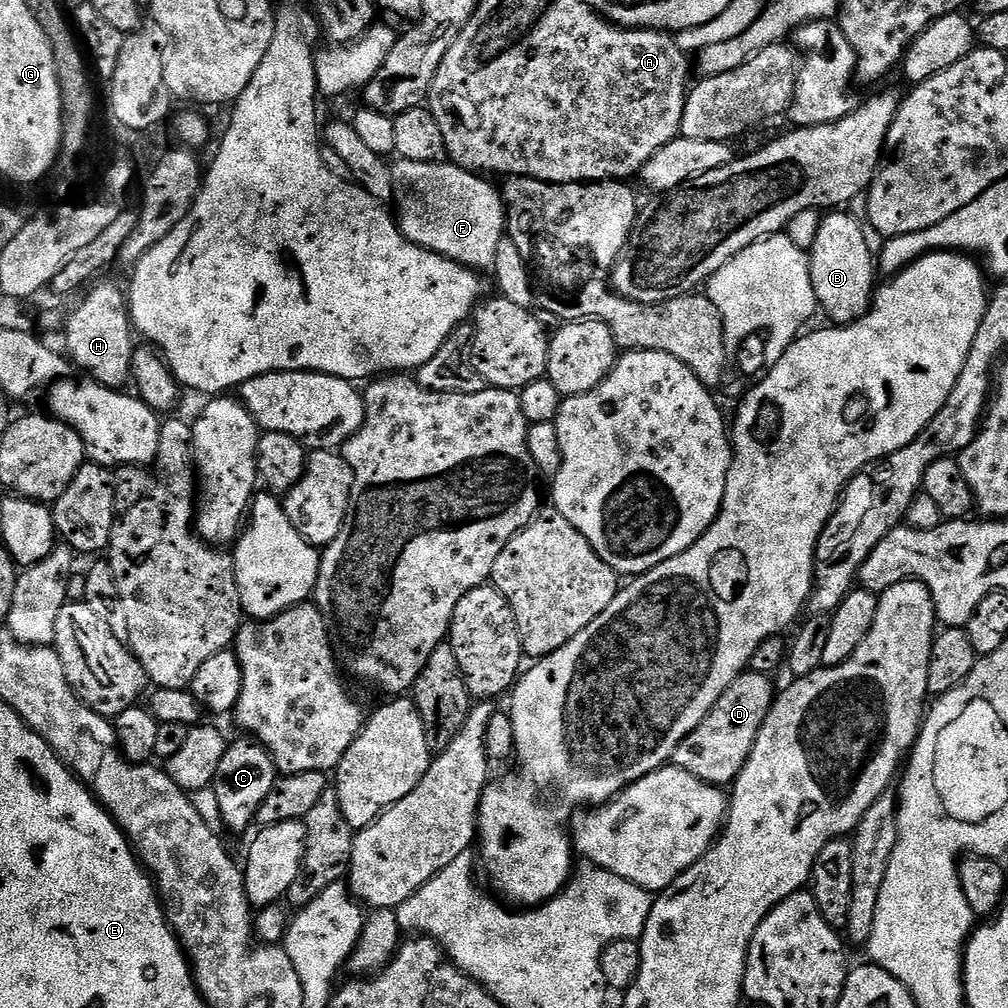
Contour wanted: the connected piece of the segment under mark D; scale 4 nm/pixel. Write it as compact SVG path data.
M745 670L738 678L734 678L722 698L714 702L710 714L706 714L699 726L686 738L682 738L682 742L678 742L678 750L674 750L671 763L707 784L735 784L777 698L778 688L772 685L772 680L769 673L751 670Z

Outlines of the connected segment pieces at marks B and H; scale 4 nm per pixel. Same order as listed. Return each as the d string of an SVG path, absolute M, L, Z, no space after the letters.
M832 210L821 219L820 229L810 249L808 265L814 282L816 303L821 313L829 316L836 326L861 320L872 307L877 287L878 268L874 263L874 248L868 245L865 225L848 210Z
M101 279L99 282L93 283L83 293L85 296L77 302L76 309L69 316L66 316L66 319L63 321L62 337L64 336L65 348L63 348L63 351L75 367L77 364L82 371L89 372L92 375L89 377L95 383L102 384L106 388L120 390L125 387L124 383L129 383L132 380L132 355L135 354L138 344L137 341L132 341L134 329L132 317L128 314L128 298L125 289L121 285L119 288L112 280L103 280Z

